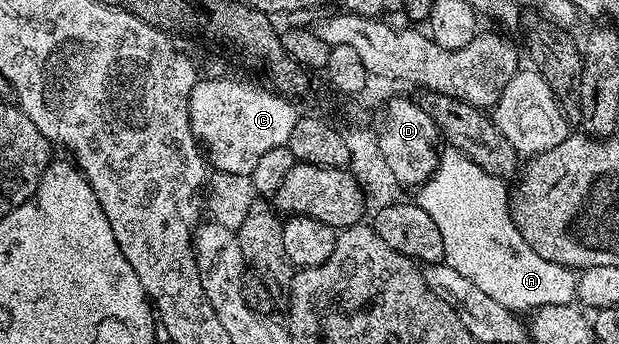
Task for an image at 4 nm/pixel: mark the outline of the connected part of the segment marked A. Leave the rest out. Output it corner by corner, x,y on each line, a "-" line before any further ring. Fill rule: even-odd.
446,147
441,150
434,173
418,186
416,194
416,204
428,211
428,215
432,215
432,223
440,227
440,235
444,239
445,264
456,267
460,275
472,279
476,287
484,290
484,295
515,311
533,311
549,305
568,305
575,300
578,292
575,270
542,259
528,245
510,214
510,189
505,180
482,170
460,150

